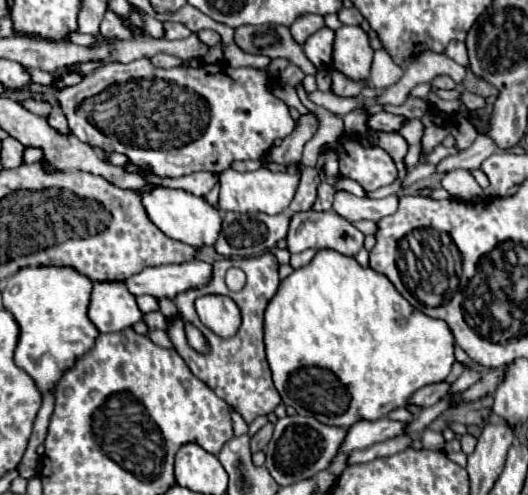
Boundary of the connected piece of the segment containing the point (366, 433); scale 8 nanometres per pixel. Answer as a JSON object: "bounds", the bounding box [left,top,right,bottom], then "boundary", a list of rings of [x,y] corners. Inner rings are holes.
{"bounds":[329,418,407,476],"boundary":[[[379,418],[375,422],[363,420],[359,424],[353,424],[347,430],[347,440],[343,442],[339,456],[335,458],[335,464],[331,464],[331,468],[329,468],[331,474],[339,476],[345,470],[345,460],[351,450],[367,448],[375,442],[383,442],[383,440],[389,440],[389,438],[395,438],[401,434],[407,434],[407,422],[393,422],[389,418]]]}

